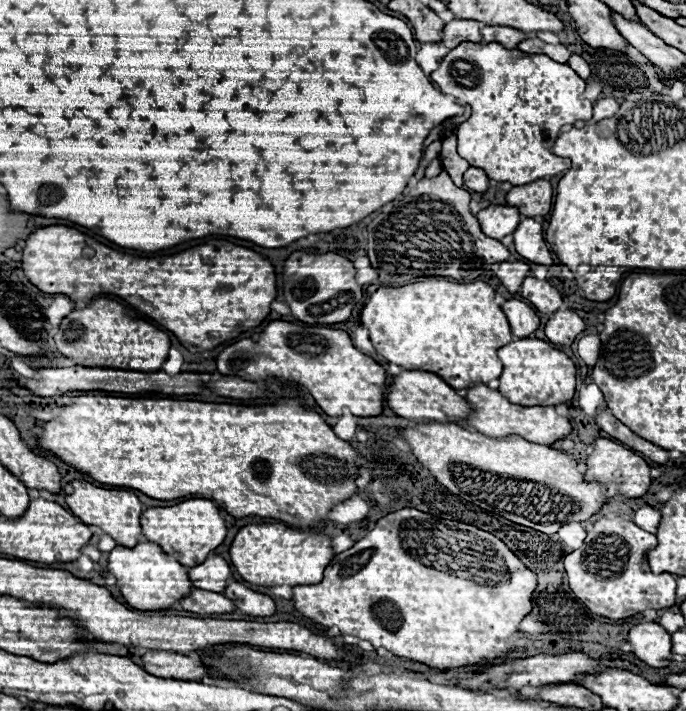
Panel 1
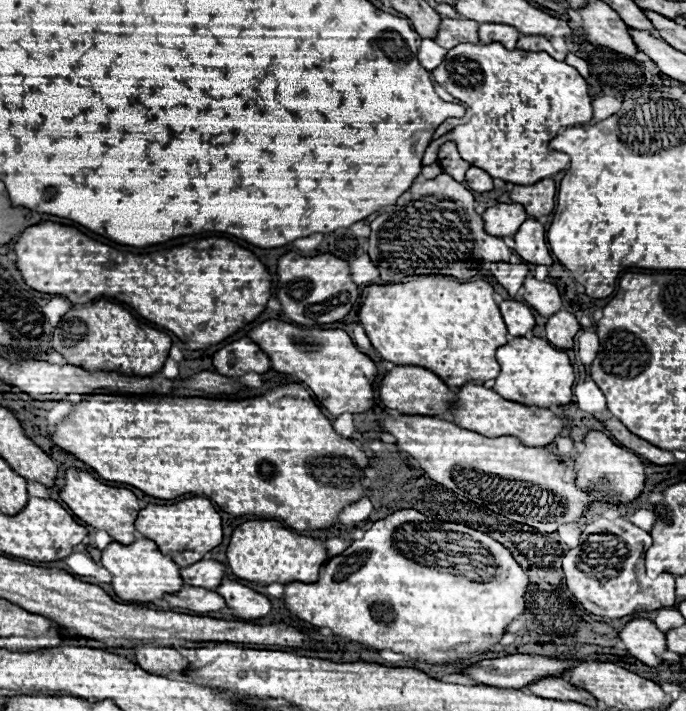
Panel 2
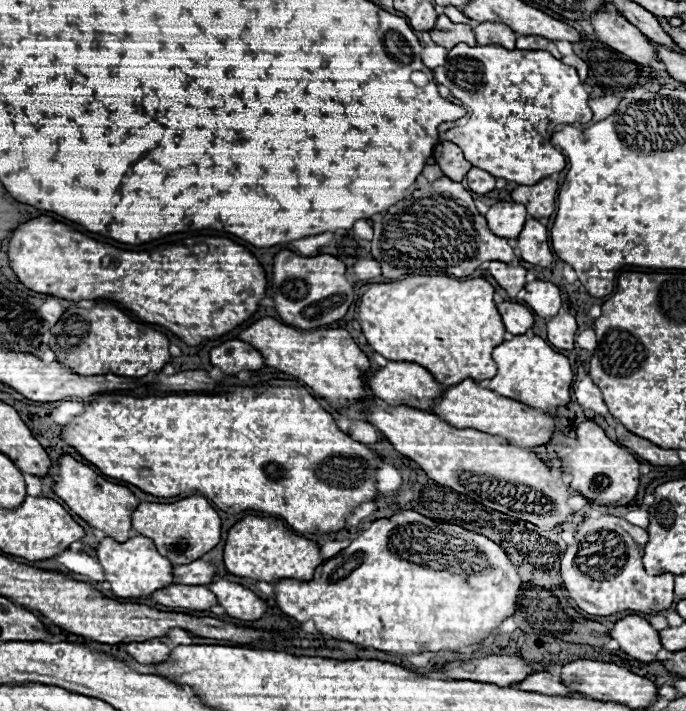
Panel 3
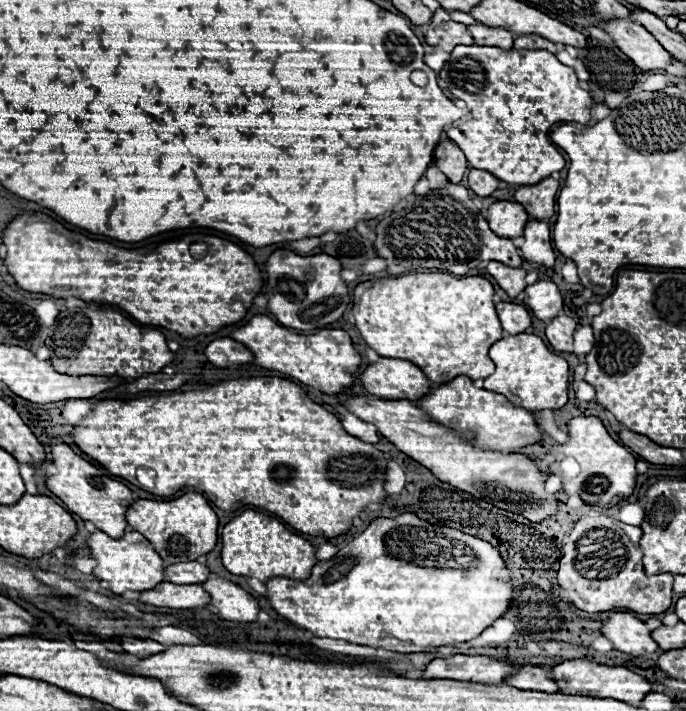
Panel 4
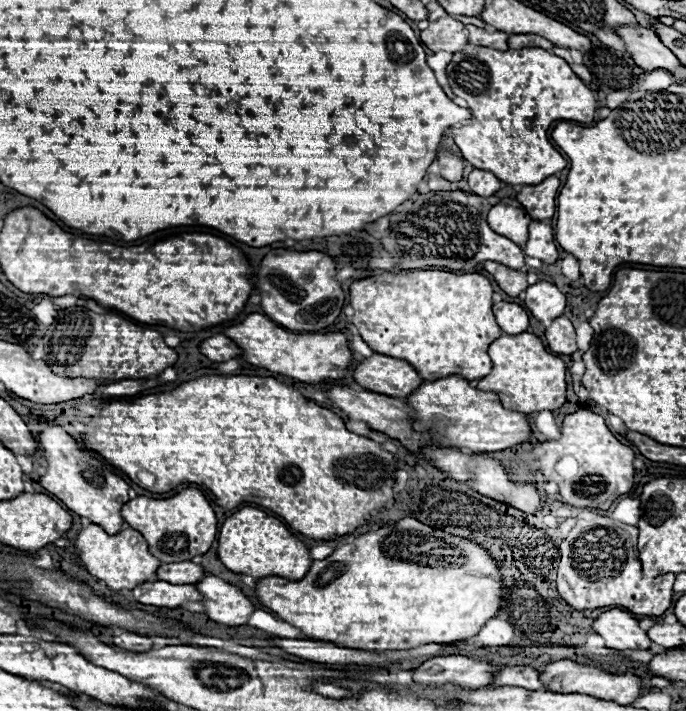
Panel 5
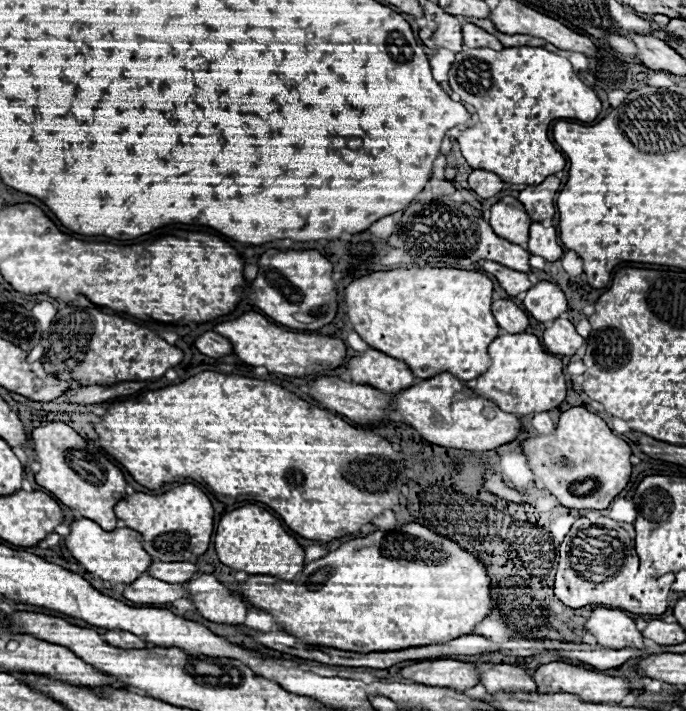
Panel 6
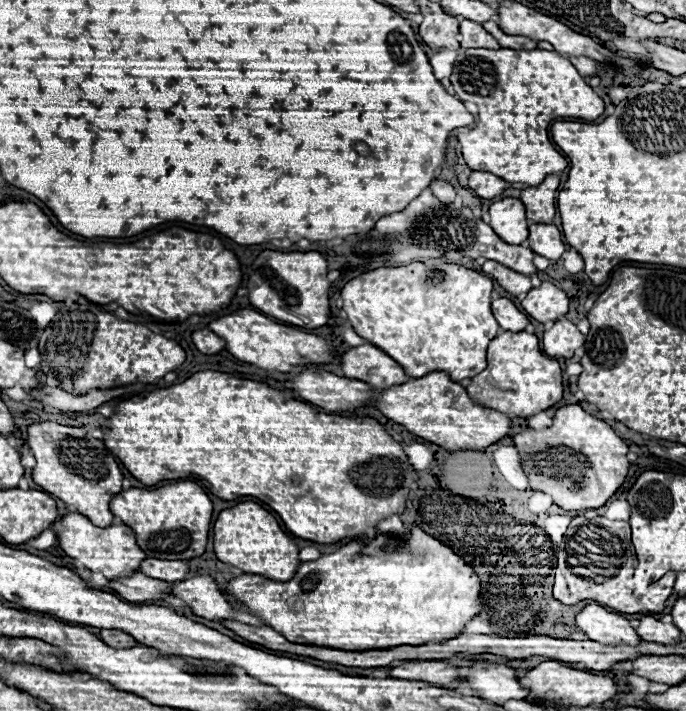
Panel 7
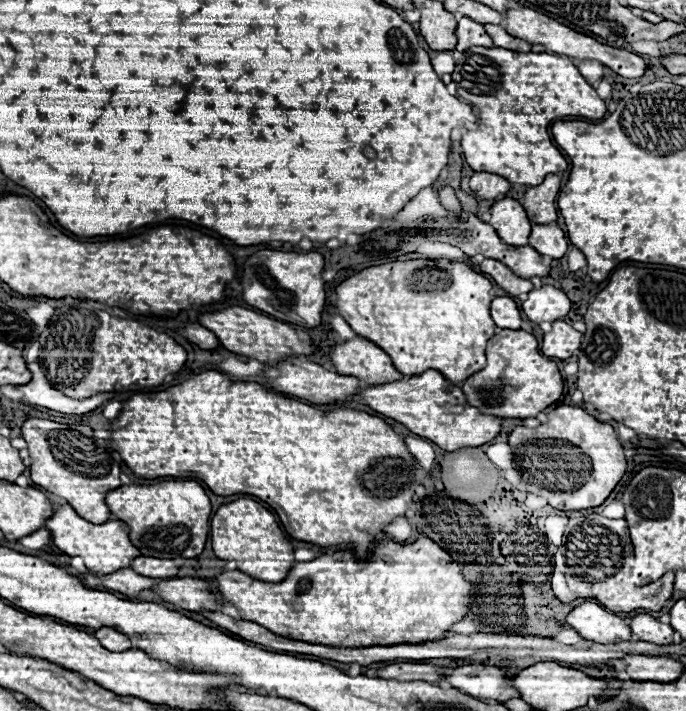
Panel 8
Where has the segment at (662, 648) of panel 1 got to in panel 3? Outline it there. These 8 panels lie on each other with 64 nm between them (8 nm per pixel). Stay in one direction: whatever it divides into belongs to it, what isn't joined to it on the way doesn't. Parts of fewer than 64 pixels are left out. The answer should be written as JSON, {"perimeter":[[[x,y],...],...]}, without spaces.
{"perimeter":[[[624,616],[616,620],[608,634],[620,644],[622,652],[642,662],[654,662],[658,650],[662,650],[658,630],[640,616]]]}

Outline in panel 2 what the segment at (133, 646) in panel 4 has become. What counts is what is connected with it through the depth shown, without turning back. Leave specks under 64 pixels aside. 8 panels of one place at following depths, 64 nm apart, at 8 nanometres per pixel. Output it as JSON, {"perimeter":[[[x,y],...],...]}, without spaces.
{"perimeter":[[[152,644],[136,646],[134,656],[140,668],[160,676],[174,674],[174,672],[180,674],[188,664],[186,658],[182,658],[176,648],[166,648],[166,646],[152,646]]]}

